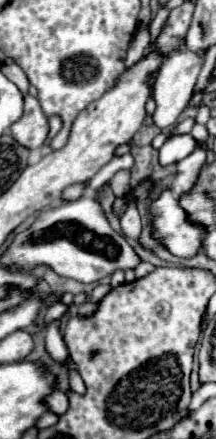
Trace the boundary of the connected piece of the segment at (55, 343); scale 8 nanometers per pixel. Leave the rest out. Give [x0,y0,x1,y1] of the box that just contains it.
[46,322,68,366]

